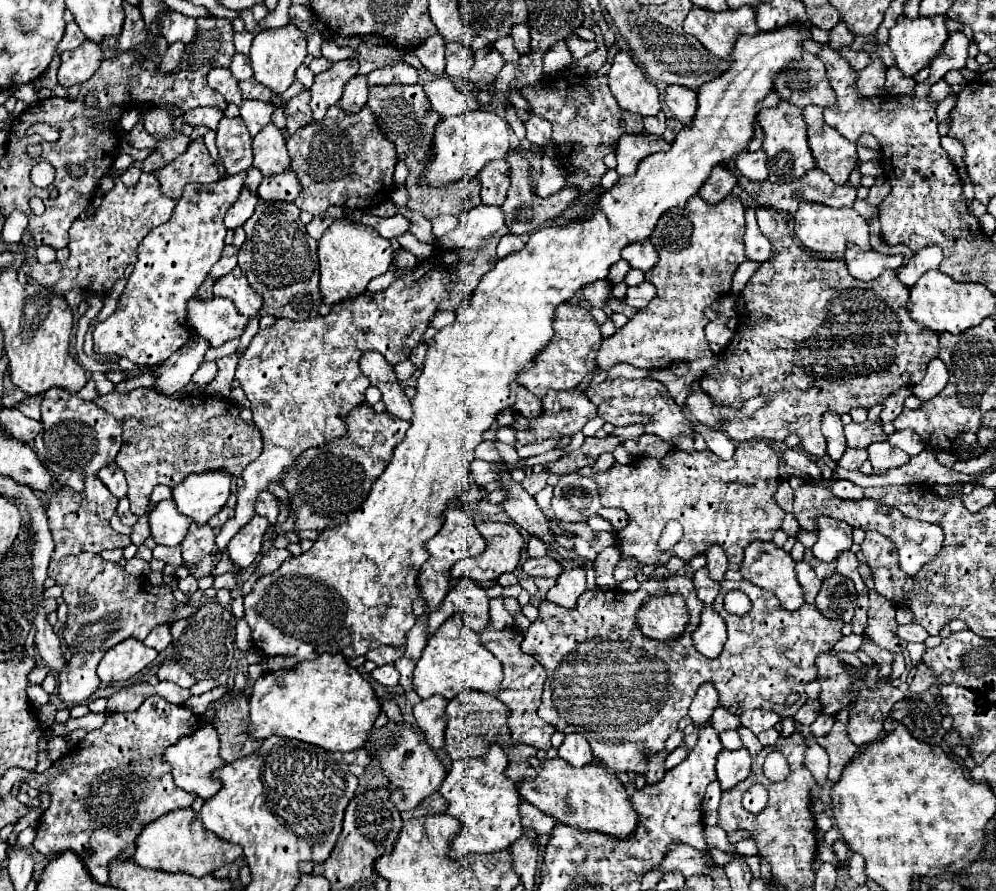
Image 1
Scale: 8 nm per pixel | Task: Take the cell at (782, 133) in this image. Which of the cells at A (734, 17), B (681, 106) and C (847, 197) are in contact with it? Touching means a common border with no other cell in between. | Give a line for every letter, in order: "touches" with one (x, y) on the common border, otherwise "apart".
A: apart
B: apart
C: touches (791, 180)

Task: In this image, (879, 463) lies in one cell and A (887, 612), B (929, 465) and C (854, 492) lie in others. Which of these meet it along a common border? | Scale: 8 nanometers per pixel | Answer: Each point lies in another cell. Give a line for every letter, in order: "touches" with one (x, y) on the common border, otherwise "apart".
A: apart
B: touches (894, 467)
C: apart

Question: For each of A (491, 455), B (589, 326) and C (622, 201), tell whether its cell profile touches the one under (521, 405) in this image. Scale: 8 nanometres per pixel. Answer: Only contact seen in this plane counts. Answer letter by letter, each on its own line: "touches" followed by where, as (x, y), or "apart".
A: apart
B: touches (527, 390)
C: touches (512, 393)

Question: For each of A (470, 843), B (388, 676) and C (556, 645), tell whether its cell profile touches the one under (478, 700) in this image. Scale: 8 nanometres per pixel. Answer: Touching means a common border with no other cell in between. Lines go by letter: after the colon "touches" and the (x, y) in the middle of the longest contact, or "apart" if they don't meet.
A: touches (466, 758)
B: apart
C: apart

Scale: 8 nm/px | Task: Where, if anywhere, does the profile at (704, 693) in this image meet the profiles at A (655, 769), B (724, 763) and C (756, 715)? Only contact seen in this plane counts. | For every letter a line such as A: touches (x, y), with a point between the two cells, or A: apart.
A: apart
B: apart
C: apart

